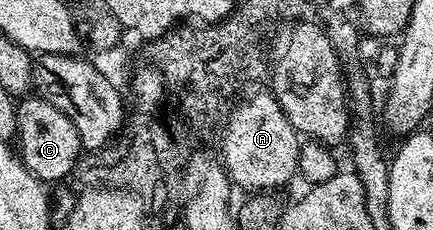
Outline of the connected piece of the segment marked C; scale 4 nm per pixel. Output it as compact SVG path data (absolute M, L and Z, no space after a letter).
M43 96L32 97L21 97L16 108L16 138L18 139L18 143L20 142L18 155L24 163L25 168L33 176L40 178L44 183L53 184L53 182L62 181L68 173L73 173L77 169L77 163L82 158L82 147L80 137L78 136L78 128L74 128L72 121L58 108L54 108L54 104L50 104L47 98Z

